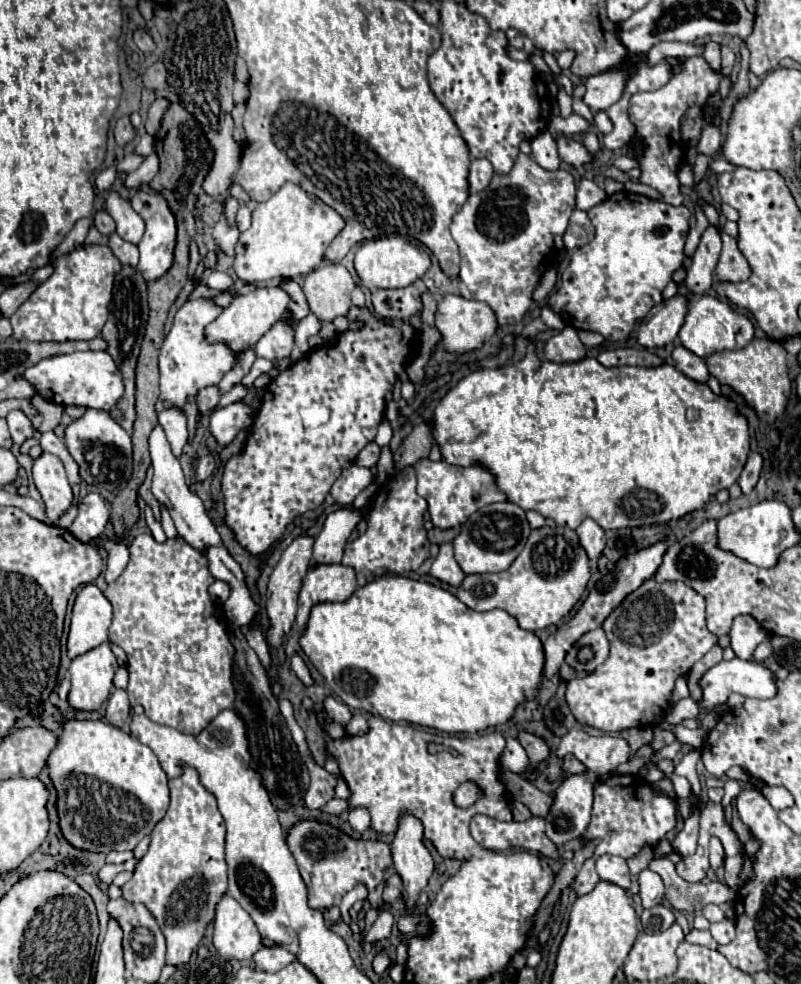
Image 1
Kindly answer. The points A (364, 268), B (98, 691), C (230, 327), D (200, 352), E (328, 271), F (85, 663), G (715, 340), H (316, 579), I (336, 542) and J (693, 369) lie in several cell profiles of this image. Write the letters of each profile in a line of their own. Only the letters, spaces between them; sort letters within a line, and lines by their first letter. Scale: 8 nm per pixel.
A
B F
C
D
E
G
H
I
J

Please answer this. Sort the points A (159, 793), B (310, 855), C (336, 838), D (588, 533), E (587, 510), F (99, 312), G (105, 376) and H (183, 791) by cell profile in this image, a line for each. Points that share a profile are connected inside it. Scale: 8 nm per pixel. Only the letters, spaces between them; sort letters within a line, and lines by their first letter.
A
B C
D
E
F
G
H

